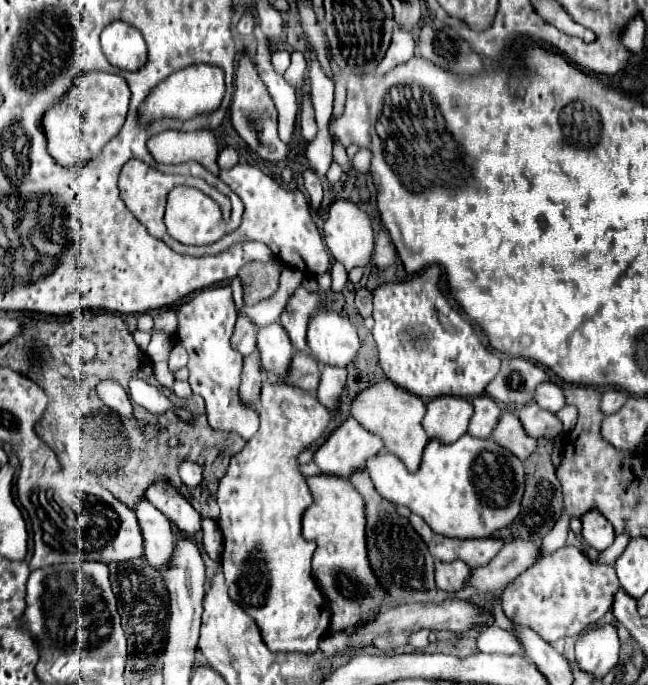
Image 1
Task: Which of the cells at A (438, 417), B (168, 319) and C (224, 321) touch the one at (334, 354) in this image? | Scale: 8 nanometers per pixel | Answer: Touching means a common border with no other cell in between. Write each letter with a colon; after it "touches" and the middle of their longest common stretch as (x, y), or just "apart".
A: apart
B: apart
C: apart

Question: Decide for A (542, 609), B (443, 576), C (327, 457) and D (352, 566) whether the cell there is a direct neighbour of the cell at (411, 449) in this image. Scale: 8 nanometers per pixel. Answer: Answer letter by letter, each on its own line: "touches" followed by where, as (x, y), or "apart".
A: apart
B: apart
C: touches (369, 430)
D: apart

